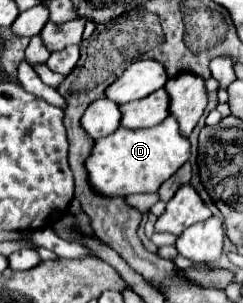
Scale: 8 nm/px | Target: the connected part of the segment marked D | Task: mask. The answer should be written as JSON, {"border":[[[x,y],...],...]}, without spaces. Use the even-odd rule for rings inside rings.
{"border":[[[167,117],[149,129],[125,129],[119,127],[115,133],[95,141],[89,157],[85,159],[89,187],[101,197],[129,197],[135,193],[157,193],[163,181],[167,181],[187,159],[189,141],[179,133],[177,121]]]}

